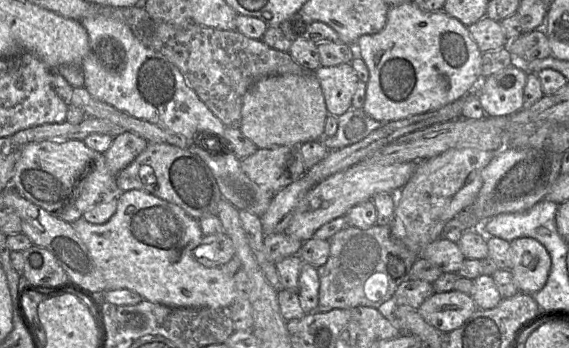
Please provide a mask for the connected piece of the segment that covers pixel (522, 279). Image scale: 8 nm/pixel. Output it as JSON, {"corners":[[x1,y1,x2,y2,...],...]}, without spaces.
{"corners":[[518,238,511,242,514,282,521,293,533,295,546,284,551,270,551,256,536,239]]}

